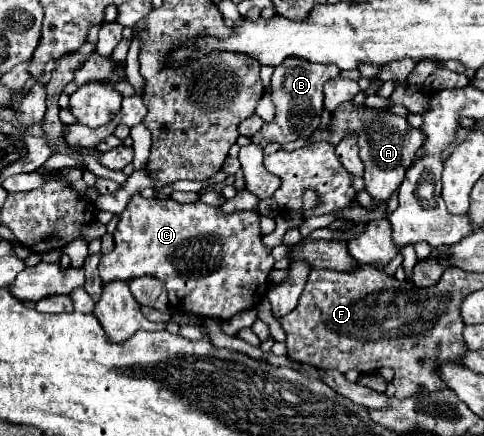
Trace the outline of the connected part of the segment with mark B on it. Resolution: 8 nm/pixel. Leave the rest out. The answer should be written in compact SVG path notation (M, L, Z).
M287 57L281 65L275 67L273 77L271 77L271 85L273 85L271 99L277 109L275 119L271 123L265 123L263 129L251 137L251 141L259 143L259 145L263 143L263 147L265 147L271 141L289 143L299 137L309 137L321 123L323 85L333 77L337 77L335 65L331 67L331 65L311 63L311 61L299 59L299 57Z

